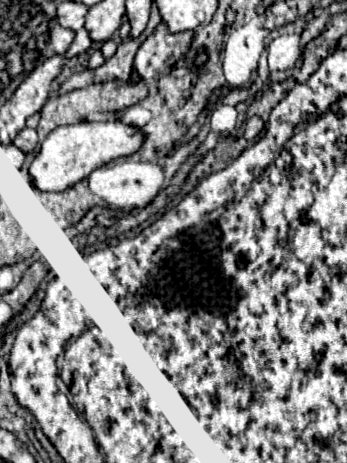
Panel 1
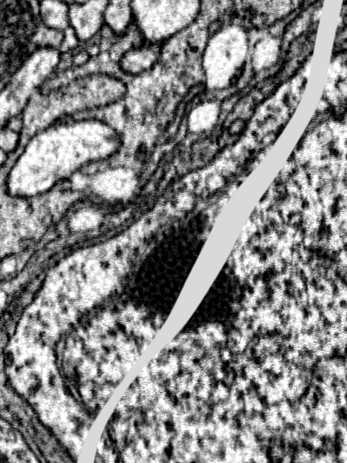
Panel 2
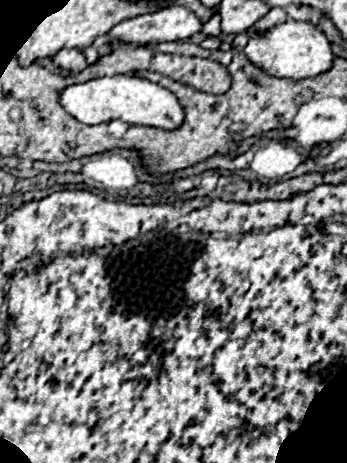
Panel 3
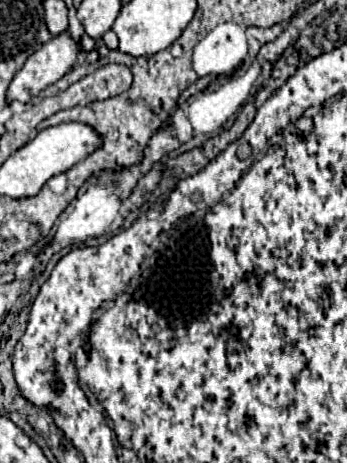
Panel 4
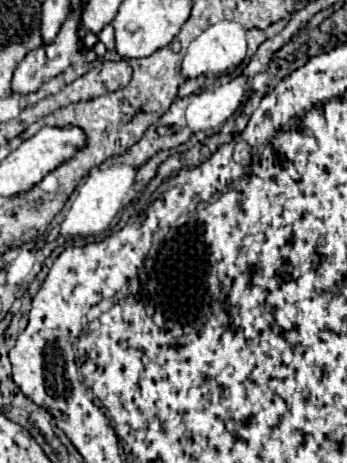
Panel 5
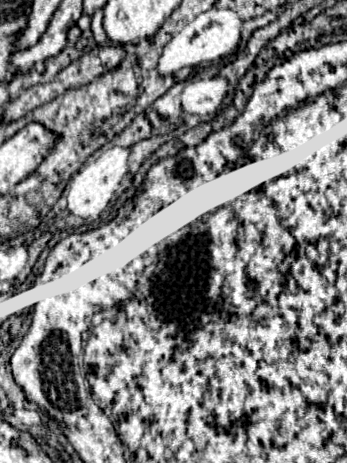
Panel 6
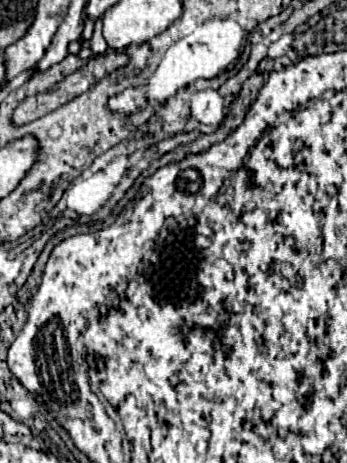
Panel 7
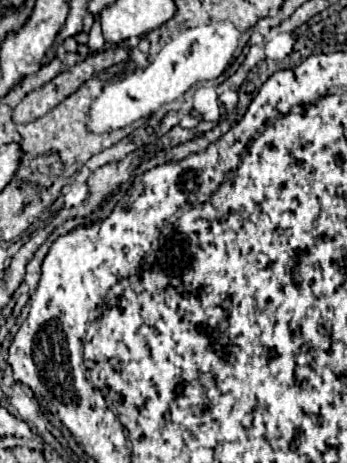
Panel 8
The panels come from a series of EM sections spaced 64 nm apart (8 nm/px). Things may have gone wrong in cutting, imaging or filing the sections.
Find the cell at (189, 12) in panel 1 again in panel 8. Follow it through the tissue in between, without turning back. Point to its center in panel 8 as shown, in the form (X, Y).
(144, 5)

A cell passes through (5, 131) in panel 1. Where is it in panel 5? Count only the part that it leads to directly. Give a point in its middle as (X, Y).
(51, 60)

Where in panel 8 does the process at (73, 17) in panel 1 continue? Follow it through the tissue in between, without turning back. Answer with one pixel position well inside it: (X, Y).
(31, 44)

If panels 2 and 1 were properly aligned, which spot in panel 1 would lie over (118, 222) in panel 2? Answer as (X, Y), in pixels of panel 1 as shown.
(131, 221)

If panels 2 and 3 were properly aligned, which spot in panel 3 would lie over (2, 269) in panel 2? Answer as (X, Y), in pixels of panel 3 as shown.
(18, 166)

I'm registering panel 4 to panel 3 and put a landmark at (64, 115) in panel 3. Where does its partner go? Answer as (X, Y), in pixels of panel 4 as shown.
(16, 204)

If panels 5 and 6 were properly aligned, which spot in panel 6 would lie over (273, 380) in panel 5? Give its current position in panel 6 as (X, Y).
(276, 386)

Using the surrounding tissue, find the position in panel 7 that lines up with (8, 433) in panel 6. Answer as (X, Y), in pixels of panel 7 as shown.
(5, 426)

